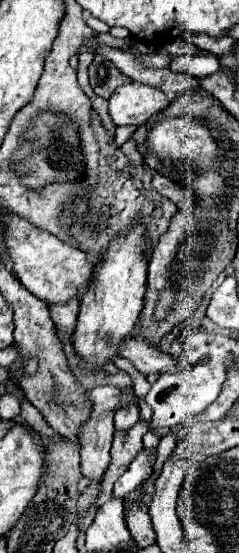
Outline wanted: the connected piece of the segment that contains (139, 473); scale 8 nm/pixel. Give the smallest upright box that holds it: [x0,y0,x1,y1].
[114,450,152,498]

